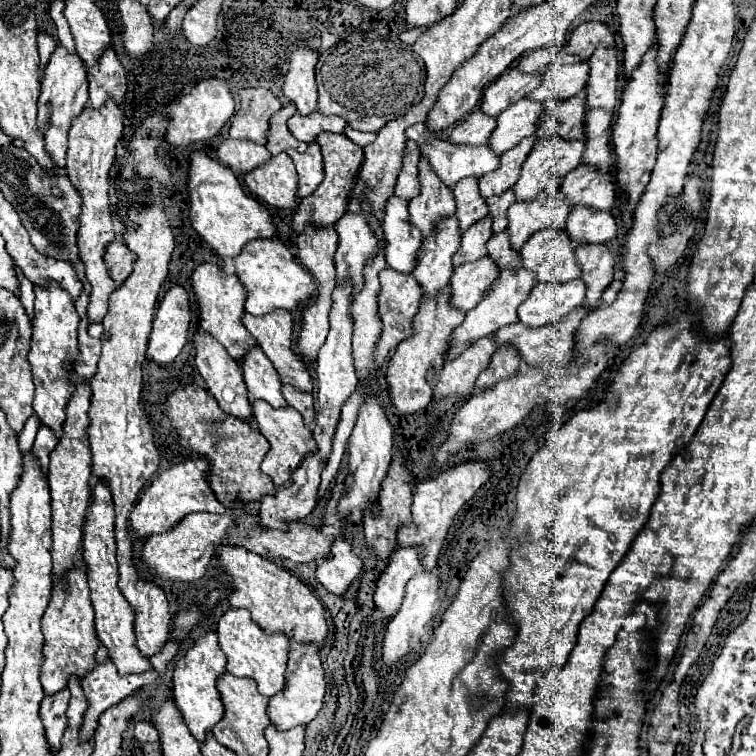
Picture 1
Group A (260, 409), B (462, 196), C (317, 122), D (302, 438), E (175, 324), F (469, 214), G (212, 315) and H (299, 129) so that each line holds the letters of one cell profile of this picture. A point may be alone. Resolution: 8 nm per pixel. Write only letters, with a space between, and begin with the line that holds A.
A D
B F
C H
E
G

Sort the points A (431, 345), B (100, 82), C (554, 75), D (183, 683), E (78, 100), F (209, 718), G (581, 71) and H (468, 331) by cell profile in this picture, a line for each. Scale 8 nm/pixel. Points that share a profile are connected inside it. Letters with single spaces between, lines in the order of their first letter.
A
B
C G
D F
E
H

